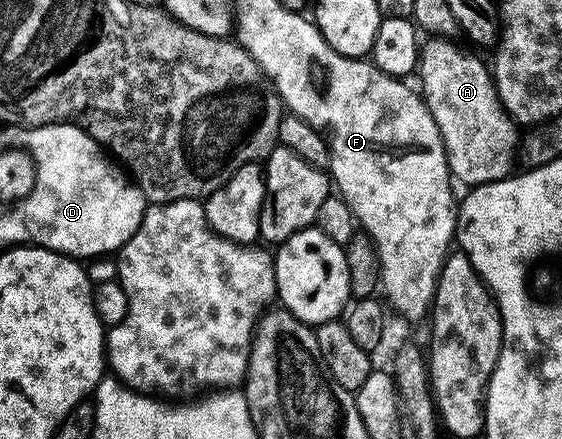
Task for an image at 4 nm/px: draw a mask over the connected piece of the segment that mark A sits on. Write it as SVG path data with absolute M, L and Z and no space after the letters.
M430 38L420 48L420 59L417 71L423 72L422 88L420 95L426 102L426 109L432 114L436 126L442 135L442 141L446 147L446 161L450 167L451 177L459 185L477 186L490 184L494 180L505 180L511 175L510 168L516 164L516 153L520 148L520 136L518 140L519 125L510 119L506 113L506 107L499 98L494 88L494 78L491 69L478 56L465 52L458 44L450 40L438 40L442 38Z

